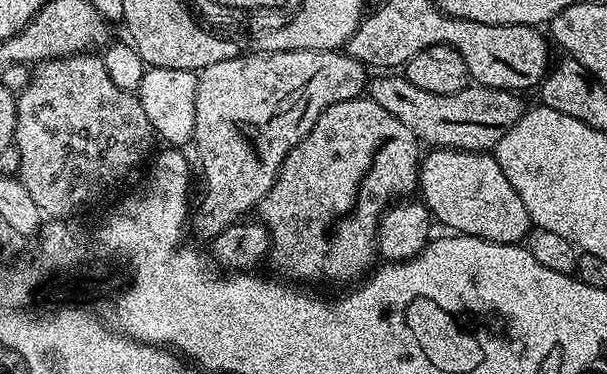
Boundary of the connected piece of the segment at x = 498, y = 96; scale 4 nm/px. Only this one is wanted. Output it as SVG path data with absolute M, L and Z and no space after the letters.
M381 73L378 79L370 78L367 83L368 98L373 99L395 121L403 121L407 129L422 144L430 143L433 149L446 147L452 151L479 151L489 153L496 148L497 142L508 133L525 114L526 104L521 104L522 96L498 87L470 85L459 93L427 93L415 89L401 73Z

